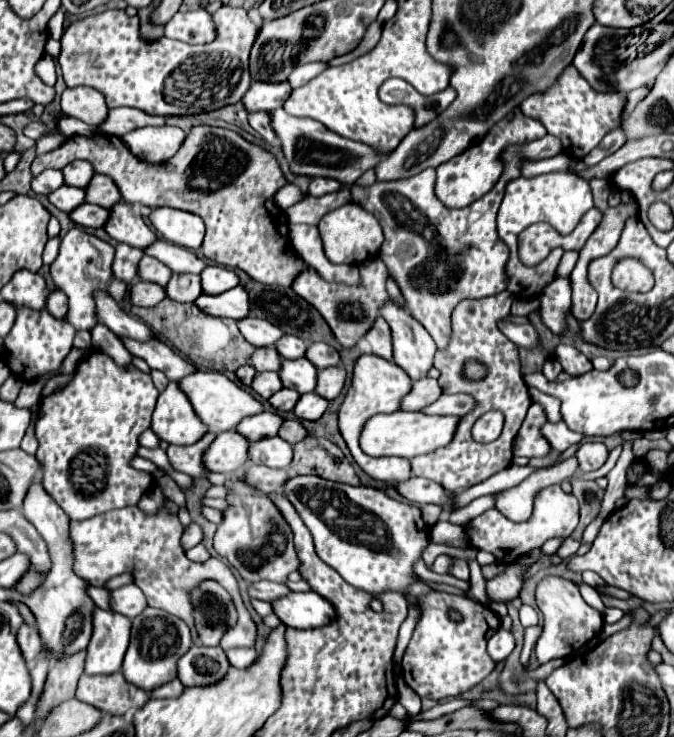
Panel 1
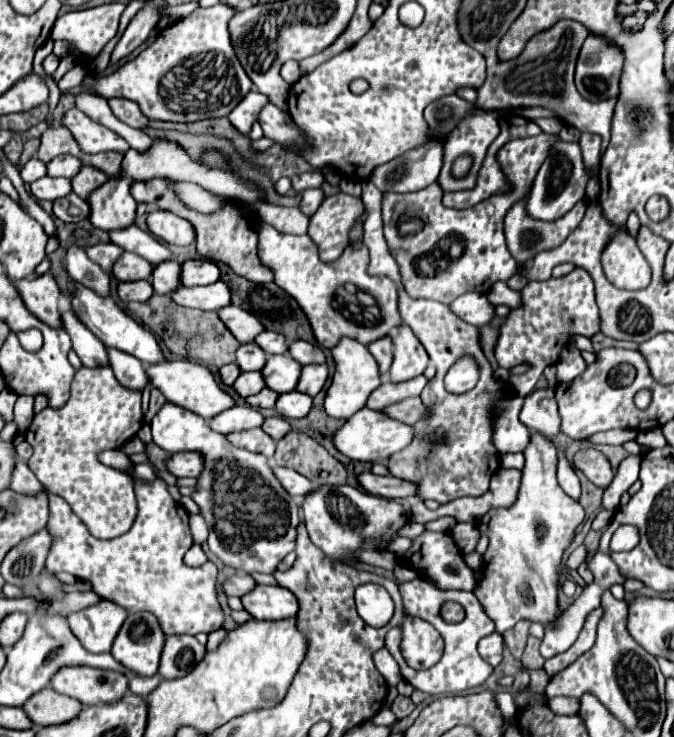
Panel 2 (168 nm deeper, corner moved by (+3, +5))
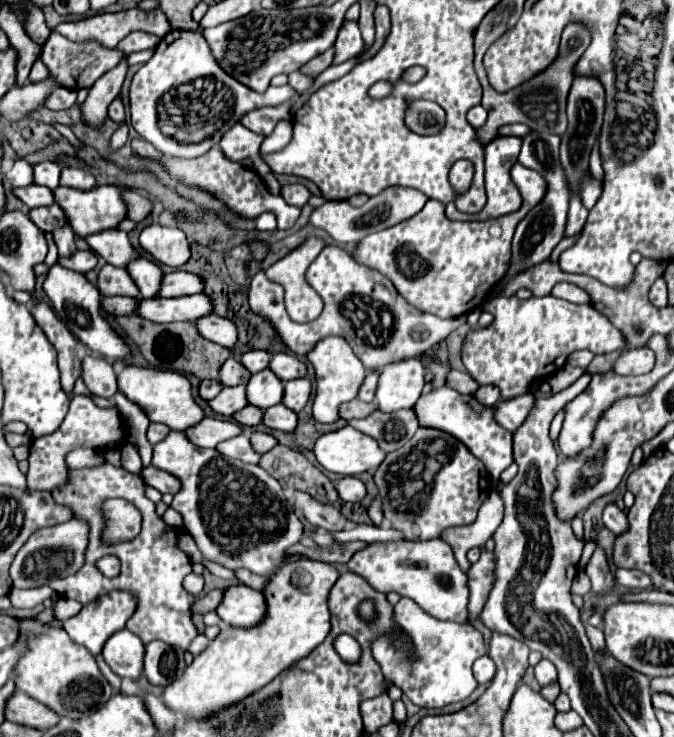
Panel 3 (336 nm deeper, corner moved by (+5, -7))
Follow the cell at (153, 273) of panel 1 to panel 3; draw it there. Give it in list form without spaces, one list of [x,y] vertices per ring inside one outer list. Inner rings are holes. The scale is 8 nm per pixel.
[[[106,264],[98,274],[98,290],[104,296],[140,296],[134,280],[128,276],[126,268],[116,268]]]

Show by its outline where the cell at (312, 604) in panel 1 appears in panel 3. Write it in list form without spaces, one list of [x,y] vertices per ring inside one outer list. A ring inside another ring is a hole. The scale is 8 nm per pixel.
[[[238,584],[226,590],[226,596],[216,612],[228,626],[254,628],[266,618],[268,604],[260,590]]]

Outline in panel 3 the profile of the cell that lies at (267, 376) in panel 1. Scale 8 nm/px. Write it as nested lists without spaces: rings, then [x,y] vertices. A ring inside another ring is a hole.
[[[244,386],[224,388],[214,400],[210,400],[212,410],[218,414],[224,414],[224,416],[234,416],[246,404],[248,404],[248,400],[246,400],[246,388]]]

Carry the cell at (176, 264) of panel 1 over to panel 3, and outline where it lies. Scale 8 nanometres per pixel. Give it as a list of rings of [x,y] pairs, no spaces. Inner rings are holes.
[[[118,228],[110,232],[98,232],[94,236],[88,236],[86,242],[98,256],[102,256],[112,266],[126,268],[132,260],[140,258],[140,252],[130,244],[126,232]]]

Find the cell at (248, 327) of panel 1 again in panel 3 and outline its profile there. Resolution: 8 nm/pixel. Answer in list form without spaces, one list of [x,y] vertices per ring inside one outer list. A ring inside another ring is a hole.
[[[210,314],[204,316],[202,320],[196,320],[198,330],[202,332],[202,336],[206,336],[208,340],[226,346],[226,348],[234,348],[238,342],[238,330],[236,324],[228,318],[222,318],[218,314]]]

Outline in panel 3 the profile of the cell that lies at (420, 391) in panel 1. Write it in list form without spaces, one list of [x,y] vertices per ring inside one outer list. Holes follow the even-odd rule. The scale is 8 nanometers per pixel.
[[[352,400],[350,404],[342,406],[342,418],[352,420],[352,418],[364,418],[370,416],[372,412],[378,410],[376,402],[362,402],[362,400]]]

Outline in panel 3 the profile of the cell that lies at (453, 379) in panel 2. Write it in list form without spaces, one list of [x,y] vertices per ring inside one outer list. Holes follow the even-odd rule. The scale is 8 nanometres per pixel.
[[[444,386],[434,392],[422,394],[414,410],[422,426],[432,426],[444,432],[452,432],[452,436],[462,440],[470,448],[470,452],[474,452],[474,456],[484,462],[486,470],[492,474],[494,480],[498,480],[502,470],[506,470],[514,462],[512,434],[506,432],[506,428],[502,428],[494,420],[494,406],[484,406],[474,396],[460,394],[458,390]]]

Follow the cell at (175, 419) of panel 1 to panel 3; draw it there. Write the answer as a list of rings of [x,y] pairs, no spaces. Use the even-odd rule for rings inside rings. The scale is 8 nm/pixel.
[[[170,430],[164,440],[154,444],[152,466],[174,474],[182,482],[182,490],[174,496],[172,508],[184,516],[188,534],[196,540],[202,556],[210,562],[218,562],[230,570],[246,568],[258,576],[272,576],[288,560],[286,550],[300,542],[302,522],[296,518],[292,504],[286,500],[282,486],[264,468],[230,460],[218,450],[194,446],[184,432]]]

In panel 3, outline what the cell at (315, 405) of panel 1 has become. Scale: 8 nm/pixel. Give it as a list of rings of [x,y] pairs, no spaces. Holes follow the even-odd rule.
[[[278,404],[278,406],[272,406],[264,412],[264,420],[262,420],[268,428],[272,430],[284,430],[284,432],[290,432],[290,430],[296,430],[298,426],[298,416],[296,412],[292,412],[290,408],[286,408],[284,404]]]

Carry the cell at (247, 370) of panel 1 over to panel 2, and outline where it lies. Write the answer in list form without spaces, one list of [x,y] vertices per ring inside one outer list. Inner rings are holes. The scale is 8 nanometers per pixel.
[[[228,364],[228,366],[222,366],[218,374],[220,374],[220,382],[230,386],[230,382],[234,382],[240,376],[240,368],[236,364]]]

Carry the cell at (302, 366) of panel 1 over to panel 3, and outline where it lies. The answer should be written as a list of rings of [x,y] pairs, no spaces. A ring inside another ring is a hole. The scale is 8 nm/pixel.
[[[262,370],[254,374],[246,386],[248,402],[266,410],[270,406],[276,406],[284,398],[284,382],[270,370]]]

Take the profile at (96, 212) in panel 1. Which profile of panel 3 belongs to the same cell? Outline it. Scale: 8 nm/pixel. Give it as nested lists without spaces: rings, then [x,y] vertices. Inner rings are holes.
[[[52,204],[52,206],[46,206],[46,208],[34,208],[34,210],[30,210],[28,216],[30,216],[30,220],[34,220],[34,224],[42,232],[52,232],[56,228],[68,226],[66,214],[58,204]]]

